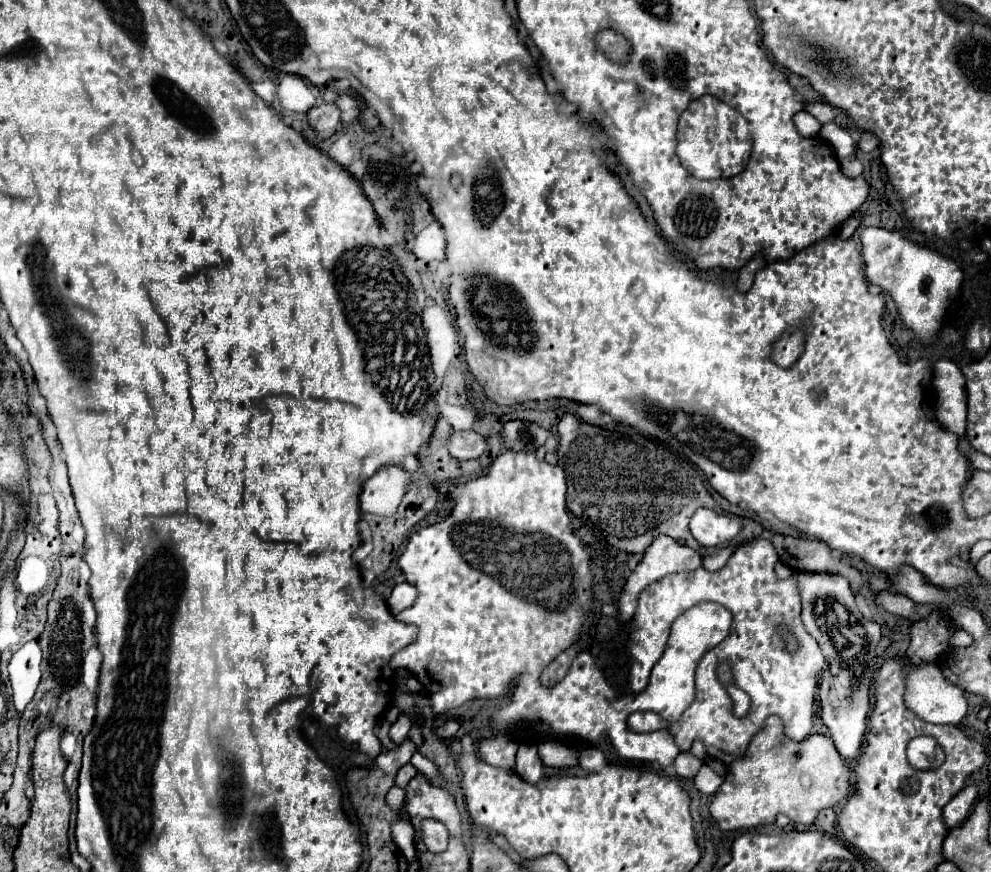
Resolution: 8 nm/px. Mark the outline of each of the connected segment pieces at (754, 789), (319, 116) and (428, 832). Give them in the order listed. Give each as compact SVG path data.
M770 716L764 728L750 740L746 754L728 766L726 780L710 804L710 814L726 832L772 824L776 814L786 814L796 824L814 824L820 810L836 808L842 800L848 798L850 786L850 770L846 768L842 756L828 736L812 734L800 742L794 742L782 732L782 720L778 720L778 716Z
M326 102L318 104L308 112L308 122L326 140L334 132L340 130L340 108L334 102L332 104L326 104Z
M424 820L422 822L424 844L430 852L444 852L448 846L448 830L438 820Z

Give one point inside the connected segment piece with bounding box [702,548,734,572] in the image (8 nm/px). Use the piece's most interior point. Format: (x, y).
(718, 559)

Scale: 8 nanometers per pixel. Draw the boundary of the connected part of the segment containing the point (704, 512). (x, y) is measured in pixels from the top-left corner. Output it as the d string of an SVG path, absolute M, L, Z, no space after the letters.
M698 508L690 520L690 532L704 548L714 548L734 540L742 530L742 520L738 516L720 514L716 510Z

